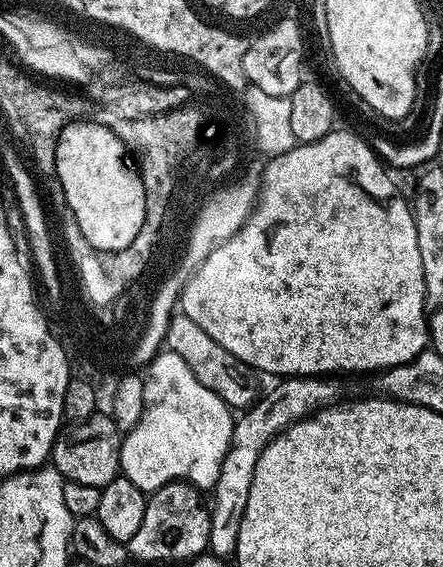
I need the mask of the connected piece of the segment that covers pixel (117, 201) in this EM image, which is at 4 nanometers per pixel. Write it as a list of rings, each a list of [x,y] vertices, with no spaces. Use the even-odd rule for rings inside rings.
[[[70,123],[58,138],[54,174],[66,198],[65,206],[69,214],[95,251],[112,252],[132,245],[146,220],[146,190],[120,137],[116,137],[107,127],[95,123]]]

